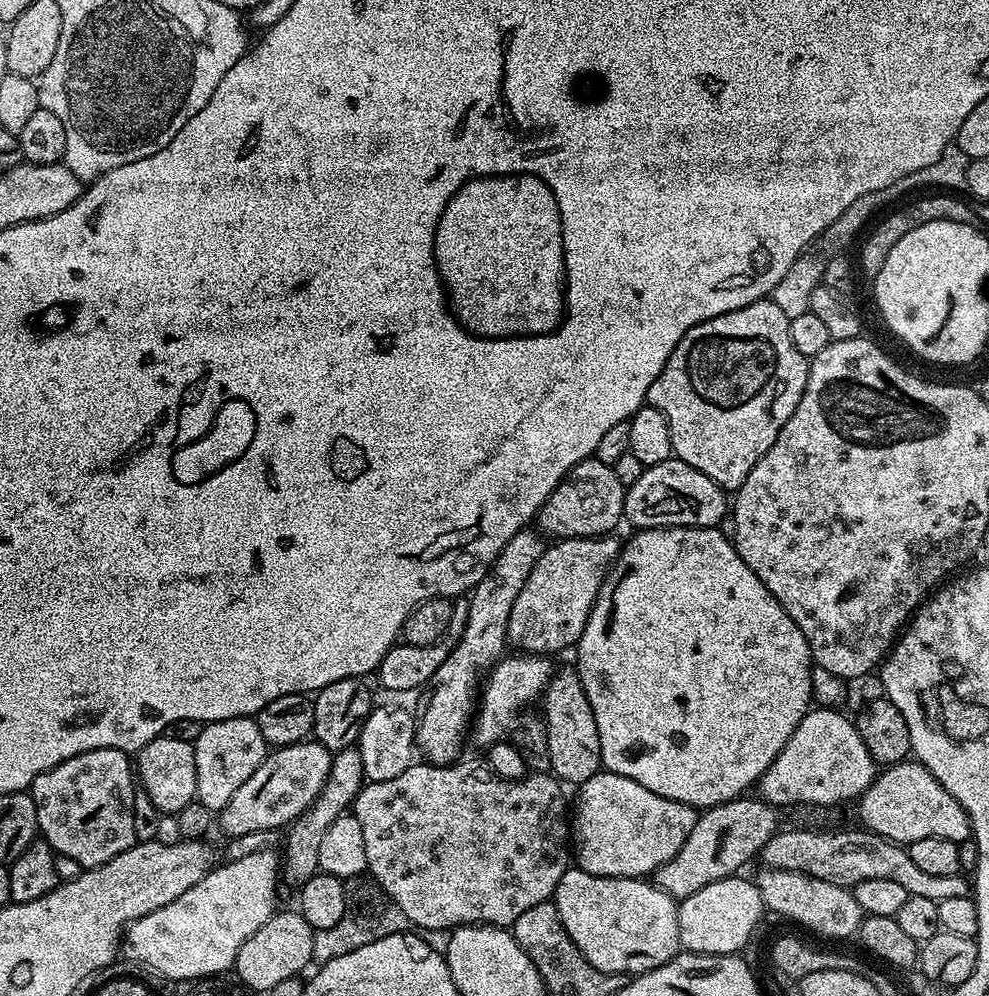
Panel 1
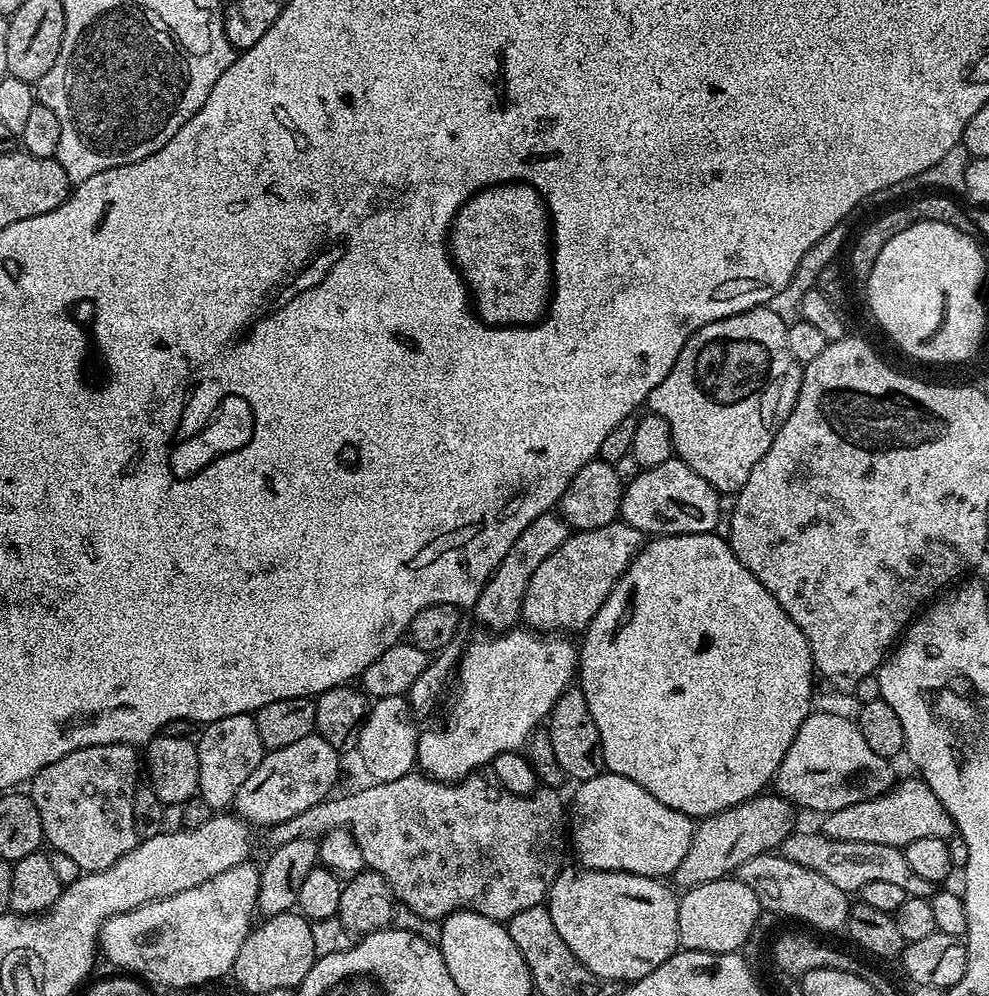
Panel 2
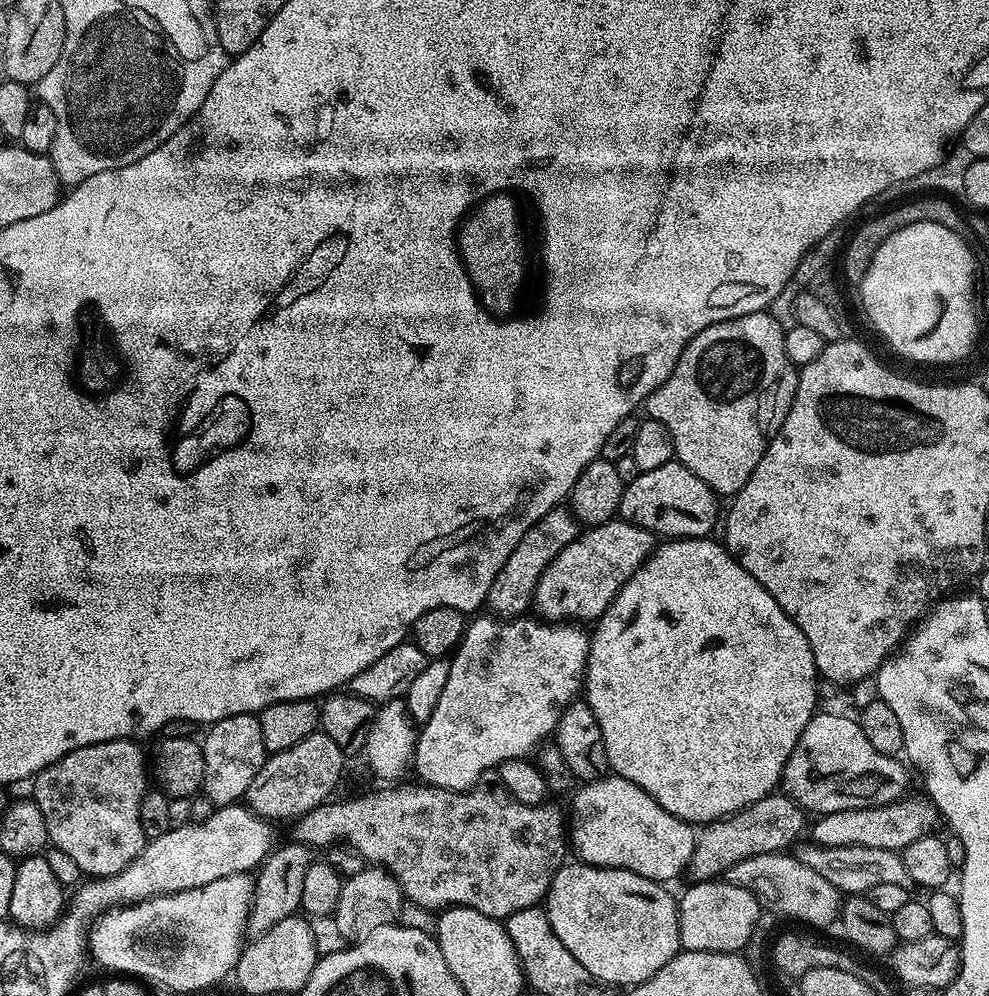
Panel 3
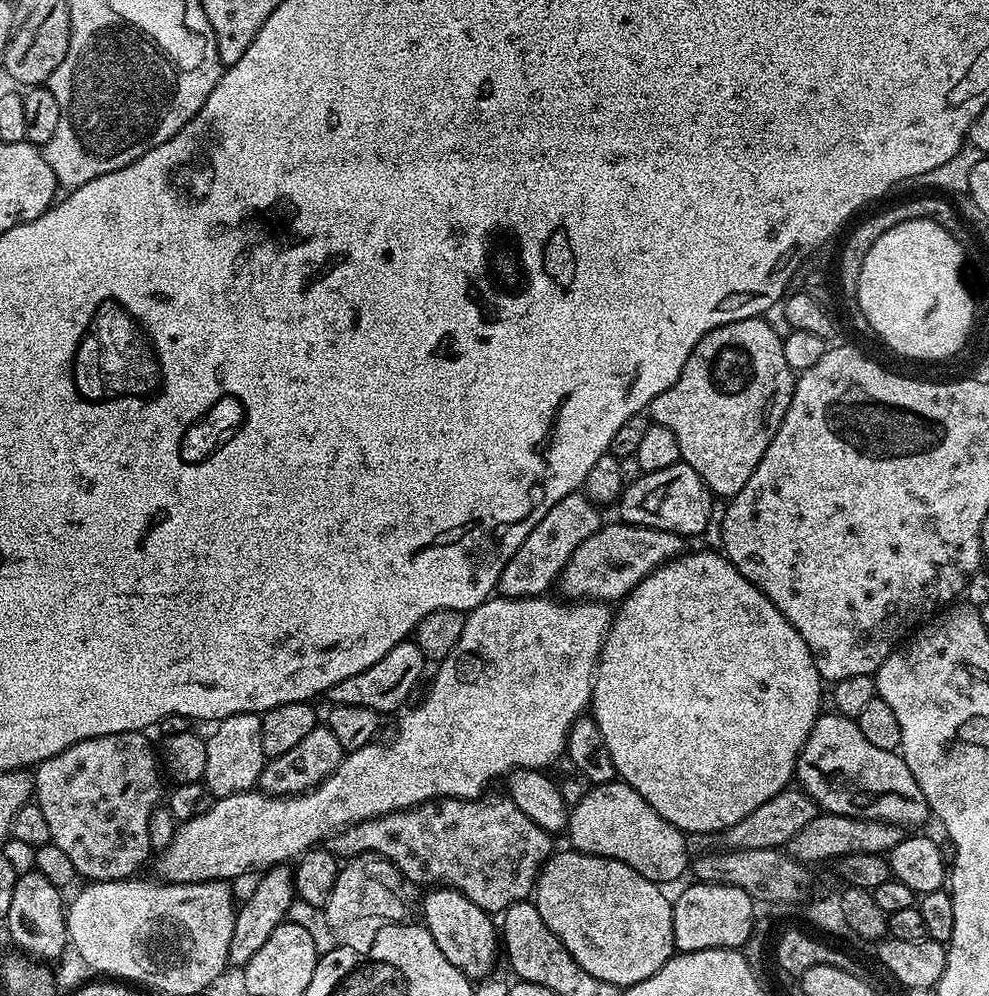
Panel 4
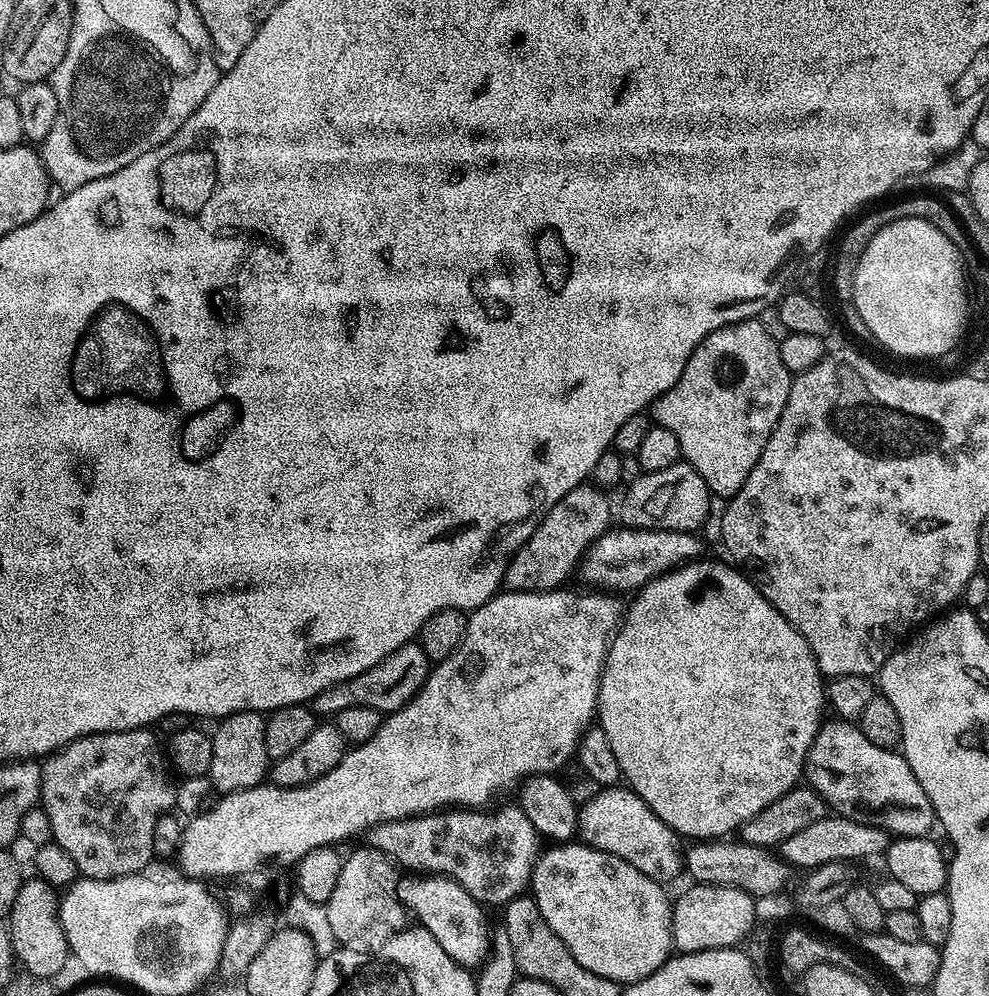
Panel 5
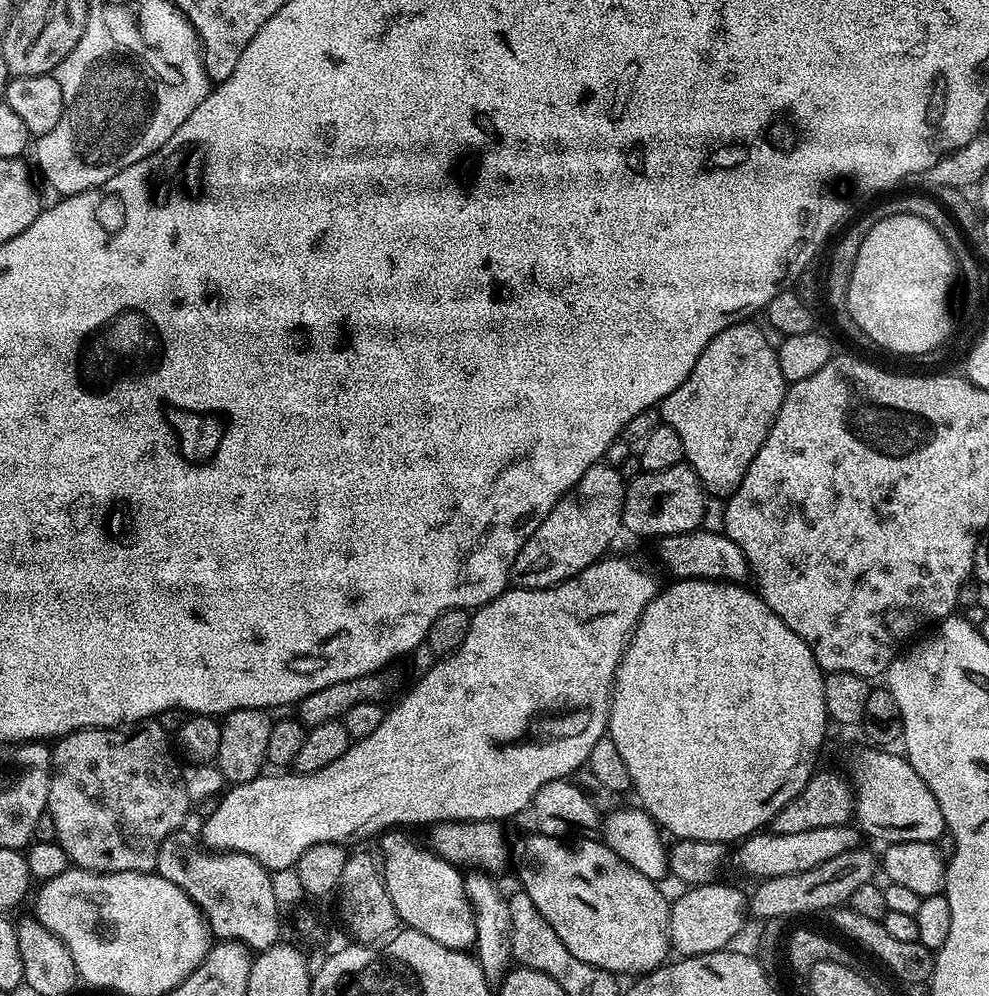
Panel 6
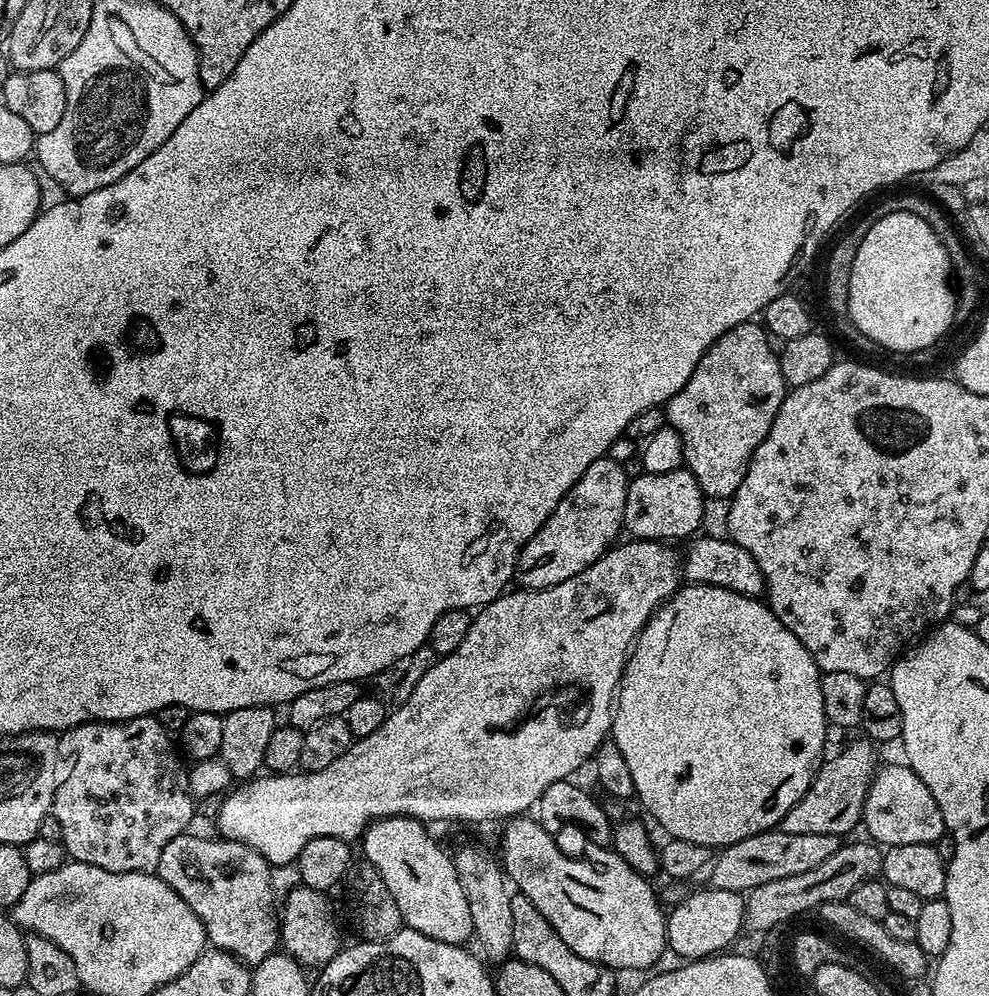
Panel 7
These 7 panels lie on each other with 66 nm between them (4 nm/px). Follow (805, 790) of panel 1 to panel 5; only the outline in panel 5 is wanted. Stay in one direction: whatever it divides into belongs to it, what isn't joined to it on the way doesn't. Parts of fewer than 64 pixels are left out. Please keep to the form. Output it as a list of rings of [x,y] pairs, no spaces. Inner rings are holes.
[[[839,718],[830,720],[821,723],[820,733],[816,735],[808,751],[807,783],[823,797],[829,809],[845,816],[847,820],[880,828],[896,838],[928,836],[931,833],[932,824],[934,828],[932,803],[930,798],[926,798],[926,790],[918,786],[918,778],[914,778],[914,770],[910,770],[903,755],[891,748],[874,746],[874,742],[870,742],[870,738],[860,733],[855,723]]]

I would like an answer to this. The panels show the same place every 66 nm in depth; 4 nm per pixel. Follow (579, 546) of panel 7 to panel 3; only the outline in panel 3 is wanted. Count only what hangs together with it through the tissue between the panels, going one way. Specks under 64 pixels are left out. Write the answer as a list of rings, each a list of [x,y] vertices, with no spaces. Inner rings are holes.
[[[564,506],[552,508],[541,520],[534,522],[534,526],[530,526],[530,530],[522,534],[518,546],[510,550],[510,558],[506,558],[502,570],[498,570],[488,591],[487,607],[492,607],[493,609],[489,609],[493,613],[506,618],[527,613],[528,604],[530,608],[536,594],[538,578],[542,578],[546,566],[550,566],[550,562],[554,562],[554,558],[558,558],[558,554],[566,546],[570,546],[570,542],[574,542],[574,538],[579,536],[581,531],[577,517]]]

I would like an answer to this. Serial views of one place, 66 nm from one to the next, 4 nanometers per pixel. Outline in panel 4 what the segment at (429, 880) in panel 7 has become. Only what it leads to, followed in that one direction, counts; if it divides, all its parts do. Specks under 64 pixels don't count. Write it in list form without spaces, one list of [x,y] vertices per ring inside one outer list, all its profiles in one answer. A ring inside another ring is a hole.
[[[436,886],[425,892],[428,893],[424,896],[422,923],[434,942],[438,942],[438,950],[462,969],[469,980],[483,980],[495,969],[492,967],[496,964],[496,950],[498,954],[498,928],[492,925],[493,917],[452,888]]]

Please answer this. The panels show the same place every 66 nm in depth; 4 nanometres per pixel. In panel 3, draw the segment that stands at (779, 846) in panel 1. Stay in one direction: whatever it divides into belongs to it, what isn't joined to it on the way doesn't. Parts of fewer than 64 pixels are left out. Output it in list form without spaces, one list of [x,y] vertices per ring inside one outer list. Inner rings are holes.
[[[804,843],[795,849],[795,856],[806,866],[810,866],[810,870],[822,874],[822,878],[826,878],[826,882],[830,882],[830,886],[834,886],[841,894],[870,894],[874,886],[879,884],[909,887],[910,881],[906,874],[903,855],[900,852],[891,852],[878,846],[851,844],[823,848],[820,844]]]

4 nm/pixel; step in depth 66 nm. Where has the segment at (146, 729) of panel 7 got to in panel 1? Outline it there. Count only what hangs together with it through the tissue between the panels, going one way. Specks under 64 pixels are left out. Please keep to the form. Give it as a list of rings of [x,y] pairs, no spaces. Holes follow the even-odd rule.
[[[99,748],[78,754],[34,778],[30,795],[39,835],[57,856],[74,858],[81,869],[102,866],[137,843],[134,796],[138,787],[129,753]]]

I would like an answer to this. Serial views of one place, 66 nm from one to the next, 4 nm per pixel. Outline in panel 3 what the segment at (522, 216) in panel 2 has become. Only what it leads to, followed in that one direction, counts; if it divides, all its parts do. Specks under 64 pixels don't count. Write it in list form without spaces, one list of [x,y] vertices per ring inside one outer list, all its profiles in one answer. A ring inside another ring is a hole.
[[[508,194],[489,197],[478,204],[471,215],[461,223],[458,233],[458,247],[464,258],[468,277],[472,279],[472,285],[476,287],[481,301],[493,309],[510,307],[516,300],[516,291],[524,284],[524,240],[520,237],[520,220],[516,217],[516,204],[512,200],[515,199]]]

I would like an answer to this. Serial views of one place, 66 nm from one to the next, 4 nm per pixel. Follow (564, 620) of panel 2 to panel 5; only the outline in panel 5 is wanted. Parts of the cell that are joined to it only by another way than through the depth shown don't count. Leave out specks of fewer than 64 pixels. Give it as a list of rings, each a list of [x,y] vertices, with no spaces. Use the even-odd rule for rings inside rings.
[[[616,526],[602,533],[586,553],[589,585],[606,590],[632,588],[639,590],[658,576],[664,576],[674,568],[701,559],[700,540],[696,532],[658,530],[657,528],[630,528]]]

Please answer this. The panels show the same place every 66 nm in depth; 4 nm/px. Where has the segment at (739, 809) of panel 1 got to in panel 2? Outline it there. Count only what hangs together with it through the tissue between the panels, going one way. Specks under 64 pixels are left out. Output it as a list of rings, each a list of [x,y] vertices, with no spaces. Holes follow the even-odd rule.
[[[761,794],[745,804],[728,808],[713,816],[703,817],[696,824],[692,844],[685,851],[674,874],[675,887],[680,890],[697,888],[706,882],[731,877],[737,868],[755,856],[772,854],[797,827],[793,805],[779,794]]]

